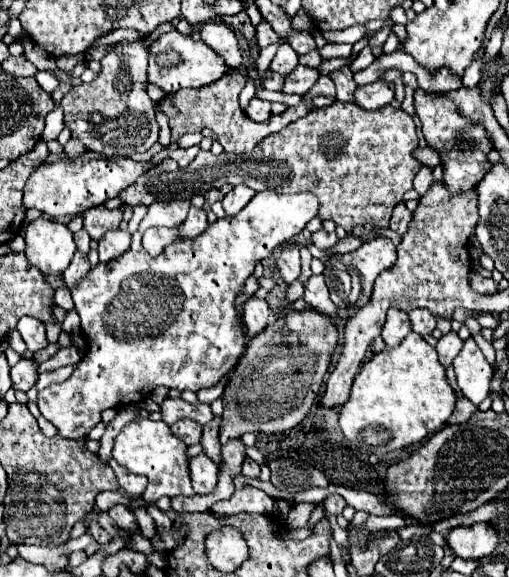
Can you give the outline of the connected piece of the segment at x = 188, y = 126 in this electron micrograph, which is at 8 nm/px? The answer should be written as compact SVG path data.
M228 73L224 79L218 79L216 83L208 85L208 87L184 89L184 91L176 91L174 95L166 95L160 101L160 105L162 105L162 111L170 119L172 141L178 141L178 137L184 135L184 133L196 133L196 131L202 131L204 127L208 127L208 129L214 131L214 135L220 141L220 145L224 147L224 151L244 153L244 151L250 151L252 147L256 147L256 143L260 143L266 135L272 135L272 133L278 133L280 129L284 129L290 121L308 115L312 109L324 109L324 107L334 103L332 97L314 97L312 101L304 101L302 99L298 105L288 107L288 111L284 111L282 115L270 117L264 123L254 123L238 107L238 95L240 95L244 83L246 83L244 75Z

